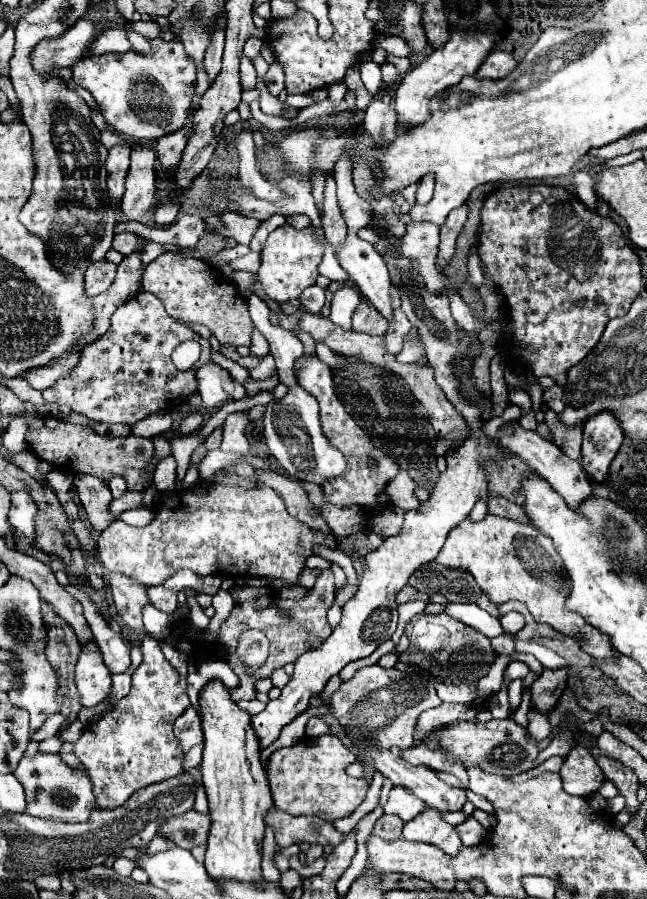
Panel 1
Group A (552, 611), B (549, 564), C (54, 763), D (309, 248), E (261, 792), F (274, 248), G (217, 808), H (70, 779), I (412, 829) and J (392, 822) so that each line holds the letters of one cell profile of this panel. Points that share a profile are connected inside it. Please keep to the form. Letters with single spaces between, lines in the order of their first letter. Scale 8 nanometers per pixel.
A B
C H
D F
E G
I
J

